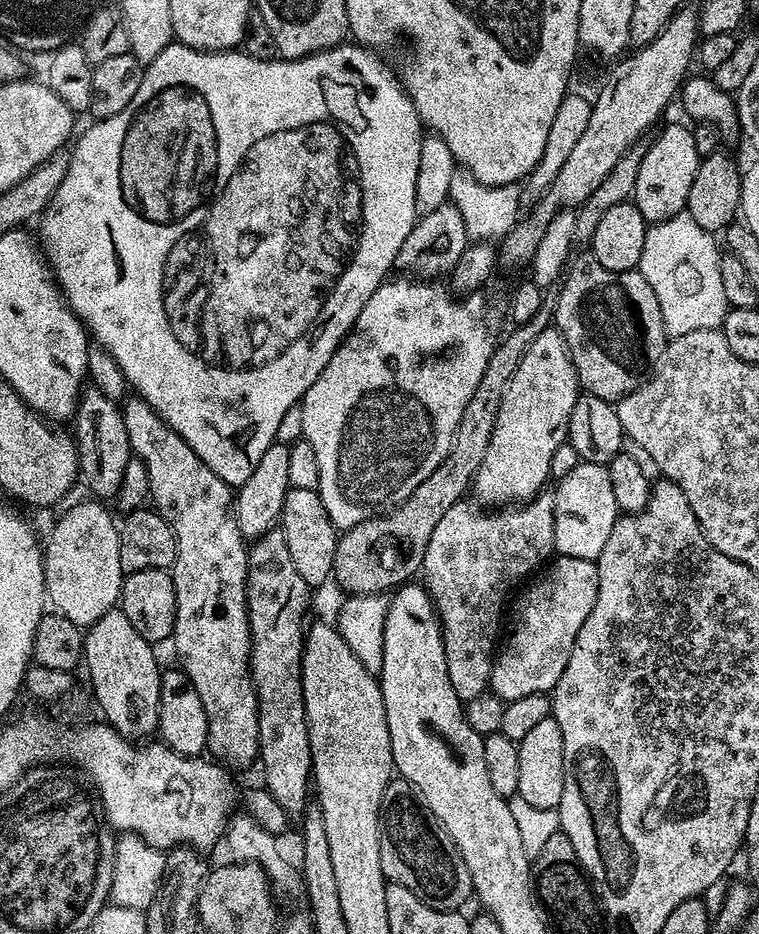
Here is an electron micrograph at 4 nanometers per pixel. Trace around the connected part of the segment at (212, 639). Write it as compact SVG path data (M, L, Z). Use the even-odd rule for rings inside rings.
M128 398L122 411L132 455L143 460L148 475L148 496L151 507L172 527L176 539L176 557L171 566L176 591L176 617L170 644L180 655L179 667L188 676L202 700L208 723L207 751L221 765L244 768L257 759L260 750L258 734L258 698L252 681L252 635L248 625L248 549L238 530L234 511L233 489L174 431L145 400Z

